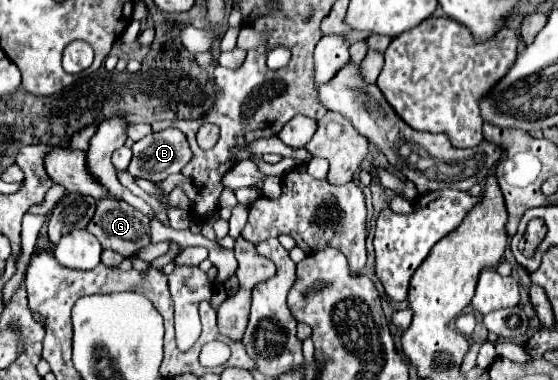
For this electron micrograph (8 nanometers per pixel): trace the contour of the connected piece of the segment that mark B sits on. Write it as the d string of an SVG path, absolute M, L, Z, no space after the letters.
M176 128L152 132L132 146L132 162L128 172L136 178L160 182L170 174L178 174L190 160L192 150L186 134Z

